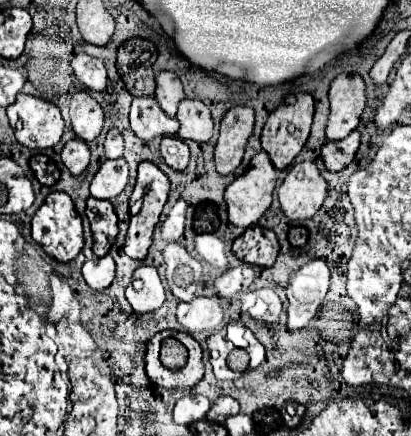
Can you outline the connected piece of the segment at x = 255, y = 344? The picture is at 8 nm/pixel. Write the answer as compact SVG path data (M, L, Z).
M247 332L247 342L249 342L249 346L247 346L245 350L247 350L247 354L251 356L249 370L253 370L253 368L257 368L257 366L263 362L263 358L265 358L265 348L261 346L261 342L259 342L251 332Z

